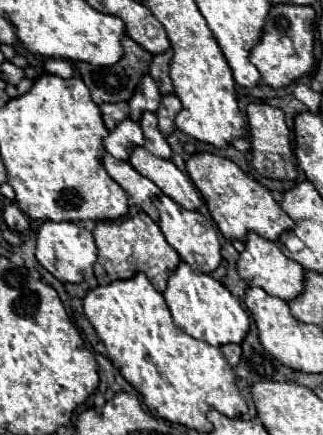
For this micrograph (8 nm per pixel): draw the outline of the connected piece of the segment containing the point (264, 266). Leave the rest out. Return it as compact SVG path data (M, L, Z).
M250 233L244 247L246 249L240 253L240 259L238 259L238 275L246 283L262 287L268 295L280 297L284 301L292 301L304 291L304 269L302 269L302 265L288 259L282 253L282 249L278 247L278 243L268 241L256 233Z

